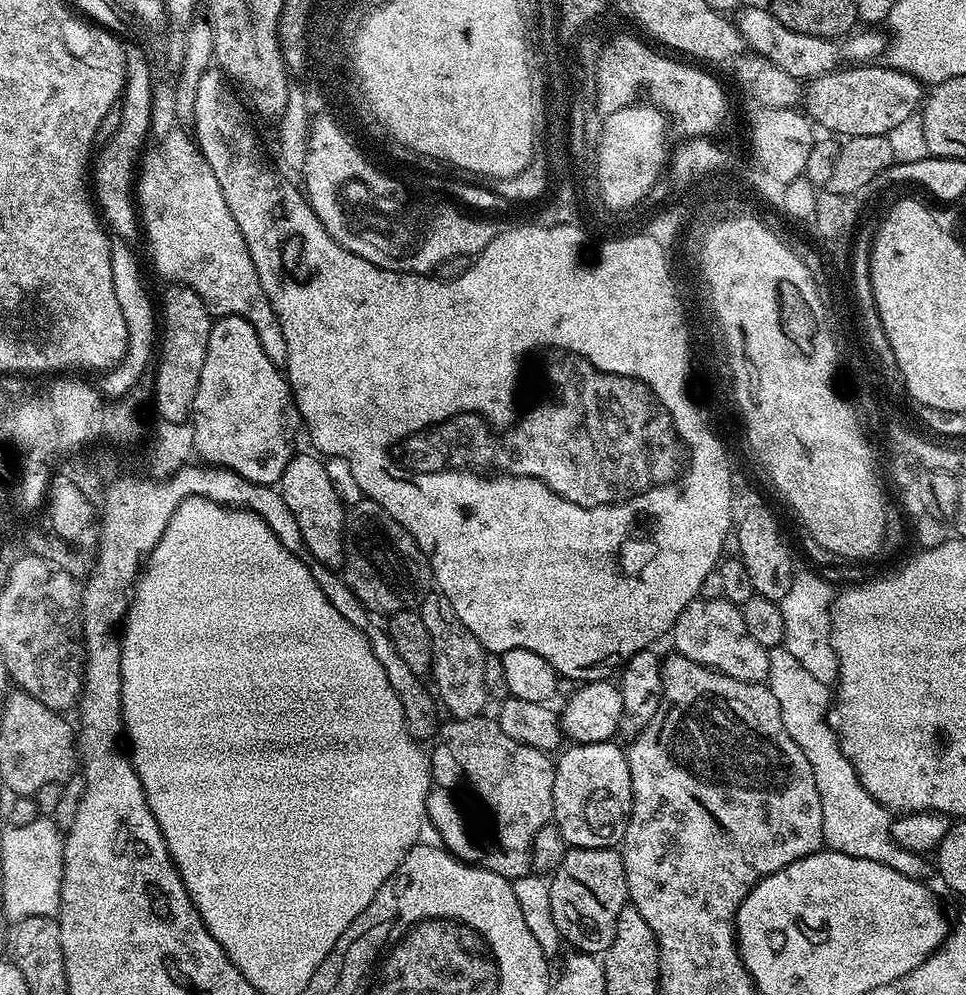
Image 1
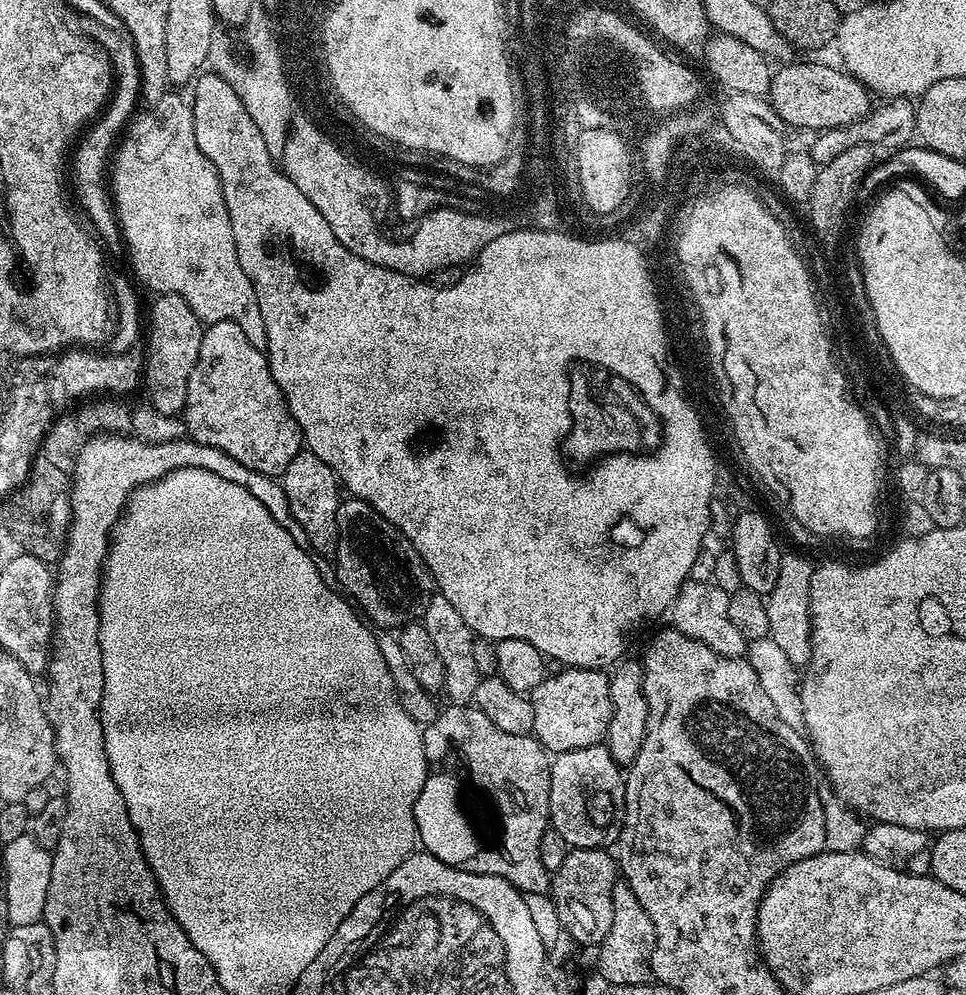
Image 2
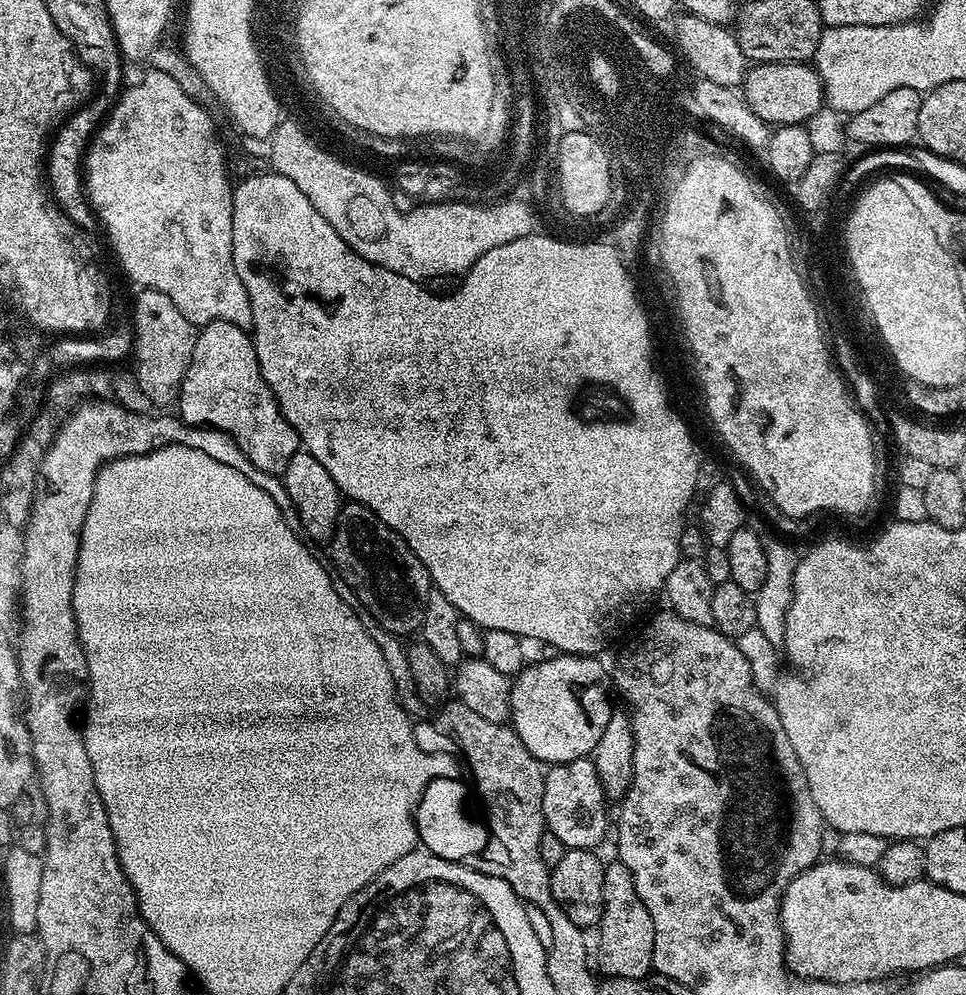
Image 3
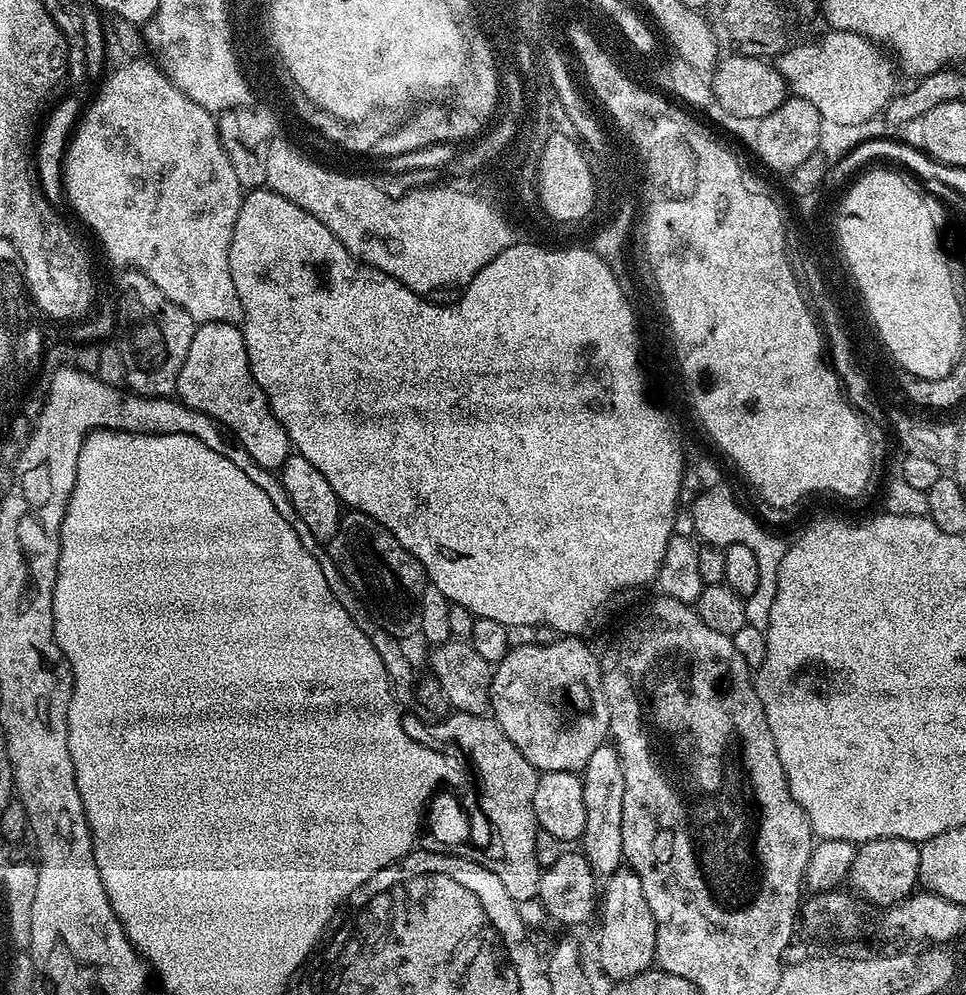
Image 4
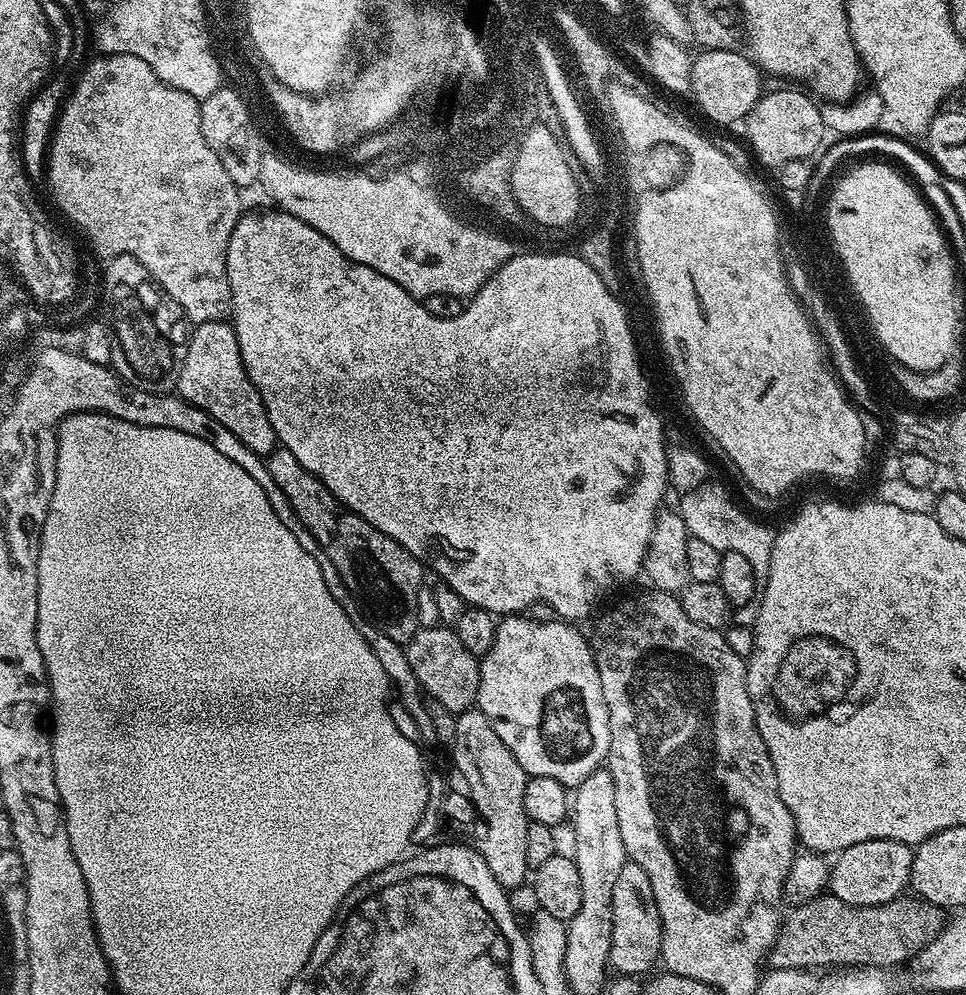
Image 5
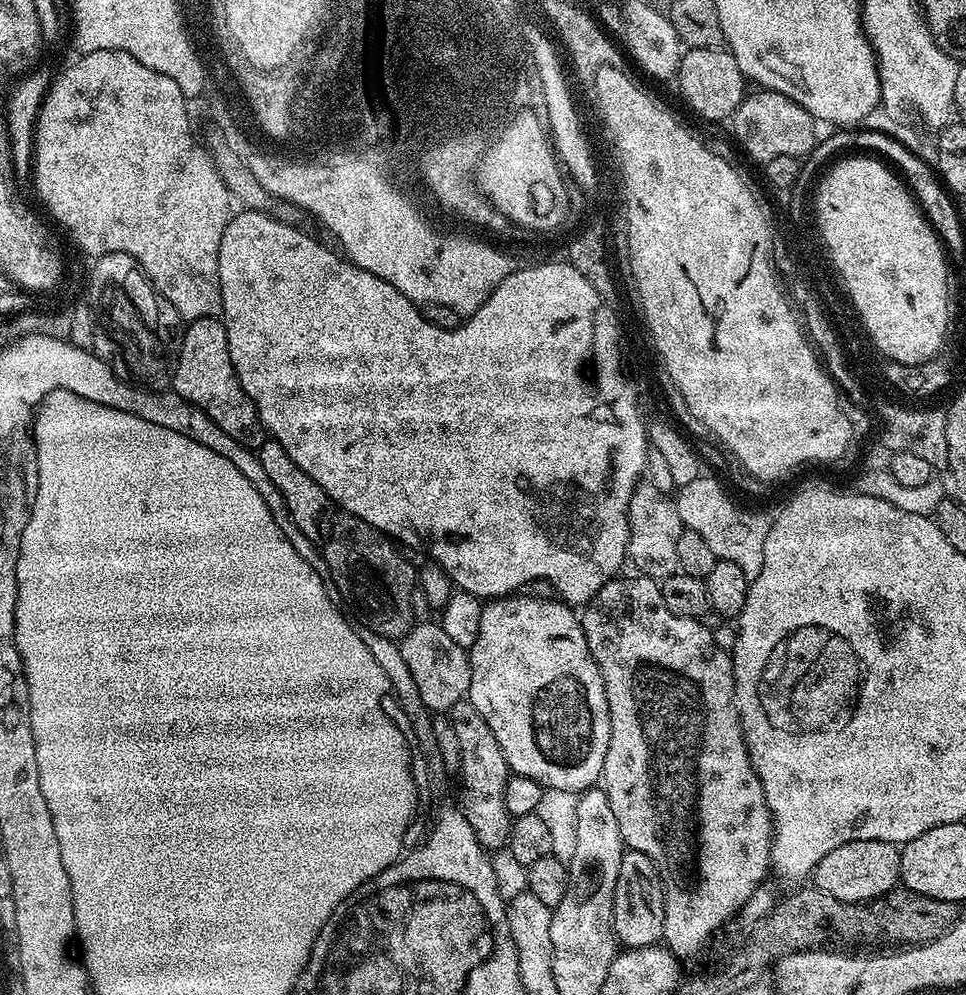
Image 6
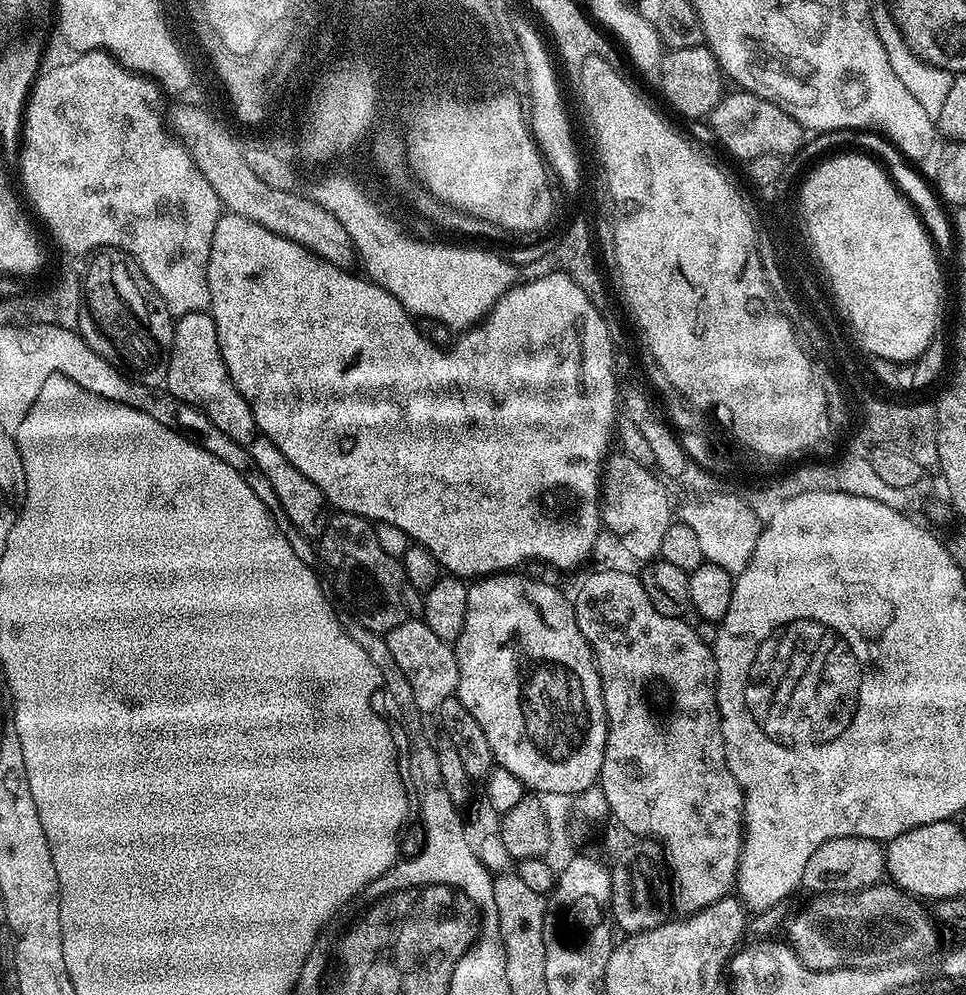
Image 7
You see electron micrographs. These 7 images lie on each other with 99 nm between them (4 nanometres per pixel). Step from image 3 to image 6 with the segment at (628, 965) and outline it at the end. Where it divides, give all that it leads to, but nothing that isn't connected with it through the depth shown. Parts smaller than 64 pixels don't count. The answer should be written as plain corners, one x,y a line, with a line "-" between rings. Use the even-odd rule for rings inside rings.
625,851
622,866
618,866
618,882
612,891
612,929
625,949
659,945
664,939
664,888
654,862
644,852

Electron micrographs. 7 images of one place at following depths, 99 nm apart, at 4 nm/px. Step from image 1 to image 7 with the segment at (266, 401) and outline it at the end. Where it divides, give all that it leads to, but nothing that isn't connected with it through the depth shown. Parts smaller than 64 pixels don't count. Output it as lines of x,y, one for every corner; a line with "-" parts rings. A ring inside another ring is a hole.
211,311
191,312
181,316
175,321
175,326
174,346
166,381
167,395
175,396
182,403
203,412
206,419
235,444
251,444
258,435
254,414
226,370

